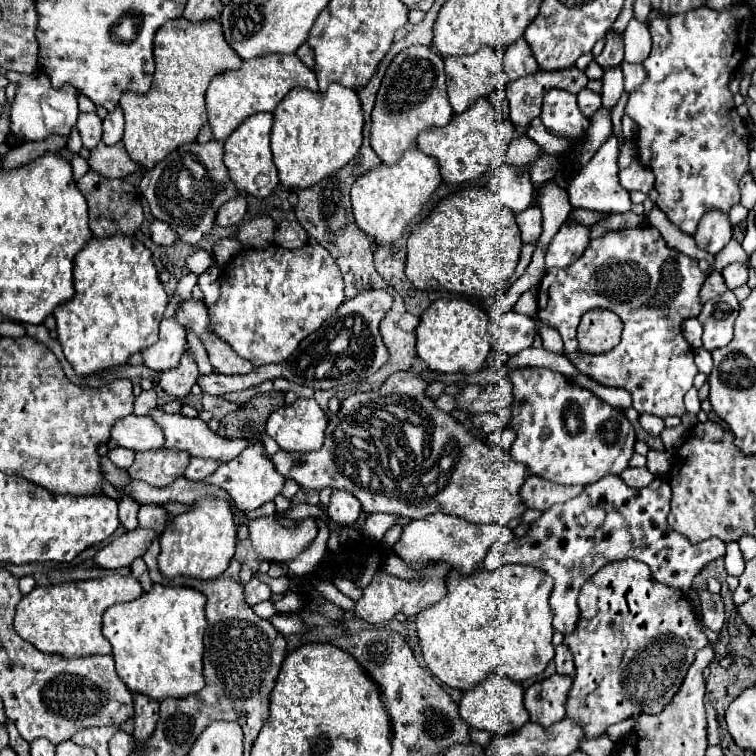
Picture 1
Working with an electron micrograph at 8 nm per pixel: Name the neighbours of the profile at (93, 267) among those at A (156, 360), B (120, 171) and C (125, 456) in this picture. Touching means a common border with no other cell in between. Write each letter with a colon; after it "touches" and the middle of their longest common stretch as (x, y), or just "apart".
A: touches (157, 339)
B: apart
C: apart

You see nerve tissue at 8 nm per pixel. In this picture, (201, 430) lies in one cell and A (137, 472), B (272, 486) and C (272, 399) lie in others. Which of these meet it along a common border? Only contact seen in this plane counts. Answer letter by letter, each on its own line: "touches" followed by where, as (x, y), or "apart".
A: touches (179, 450)
B: touches (237, 455)
C: touches (233, 439)

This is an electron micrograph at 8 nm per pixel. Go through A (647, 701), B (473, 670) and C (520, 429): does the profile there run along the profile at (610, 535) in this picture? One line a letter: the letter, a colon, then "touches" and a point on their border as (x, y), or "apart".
A: touches (608, 564)
B: touches (552, 586)
C: touches (602, 477)

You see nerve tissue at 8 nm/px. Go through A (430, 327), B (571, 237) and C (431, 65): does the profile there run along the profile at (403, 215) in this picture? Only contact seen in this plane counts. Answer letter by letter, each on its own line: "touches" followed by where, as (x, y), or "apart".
A: apart
B: apart
C: touches (398, 158)

